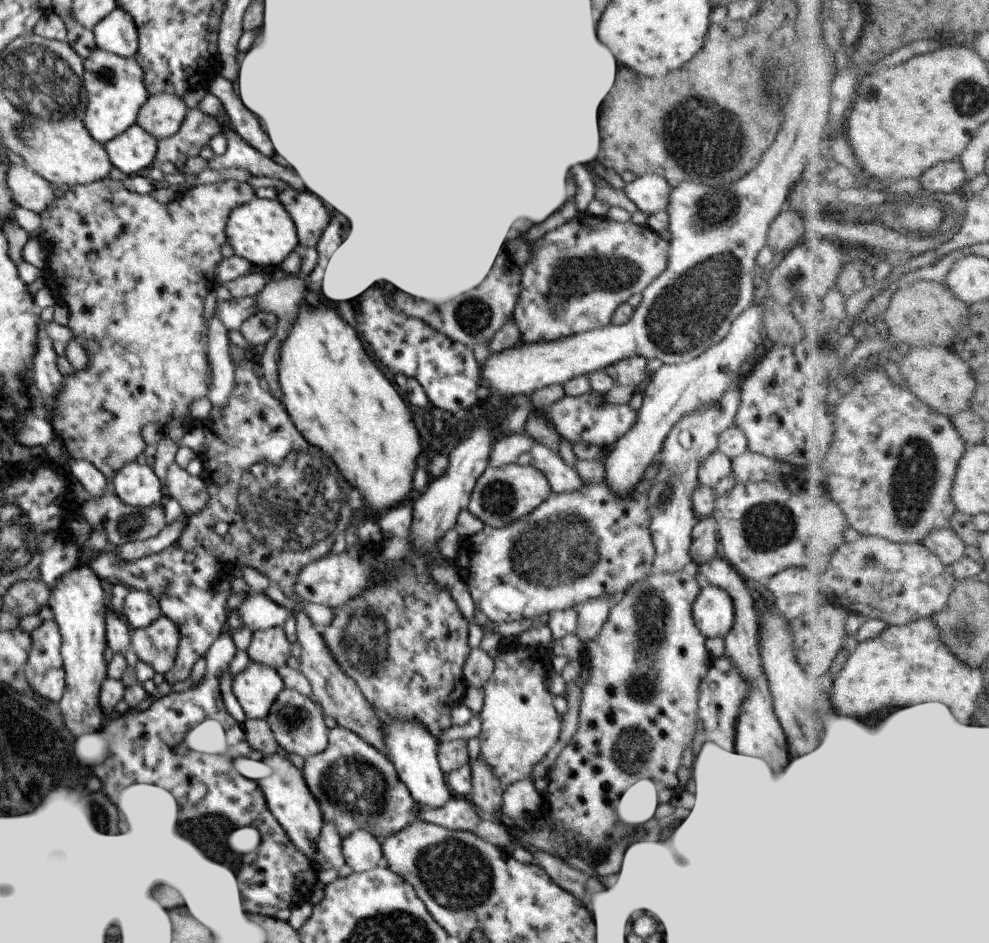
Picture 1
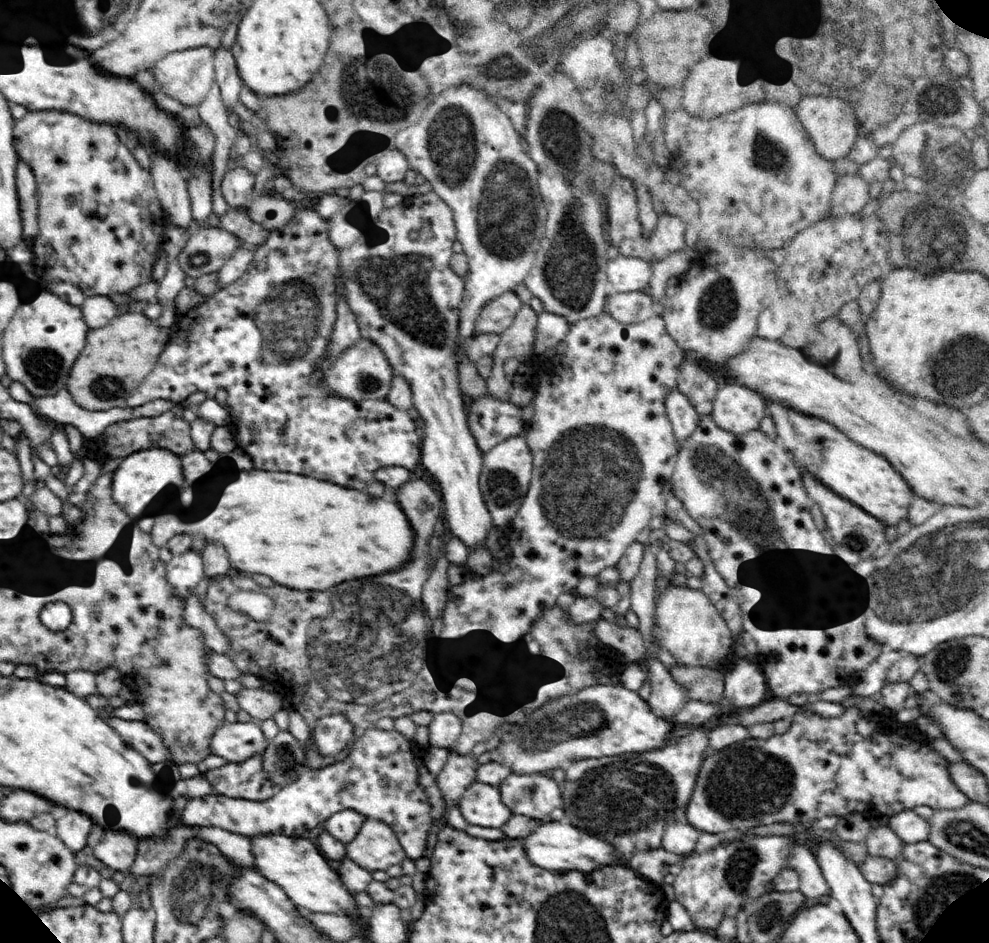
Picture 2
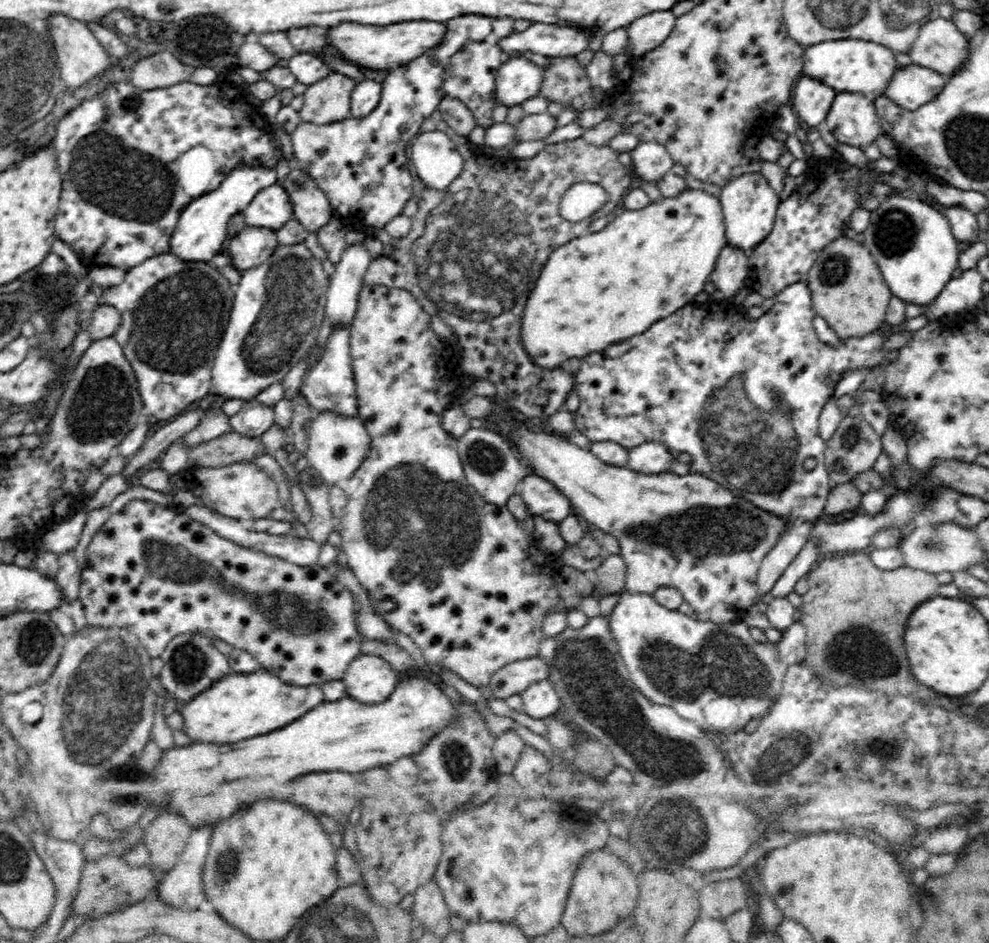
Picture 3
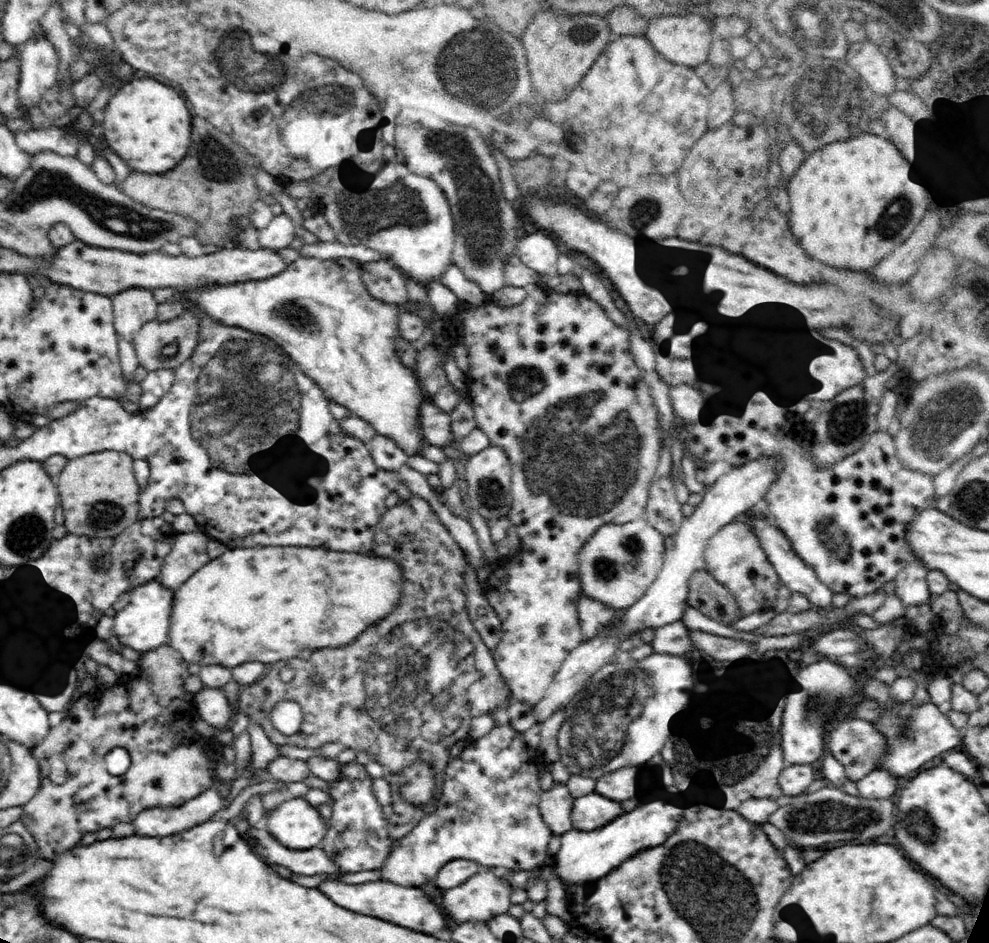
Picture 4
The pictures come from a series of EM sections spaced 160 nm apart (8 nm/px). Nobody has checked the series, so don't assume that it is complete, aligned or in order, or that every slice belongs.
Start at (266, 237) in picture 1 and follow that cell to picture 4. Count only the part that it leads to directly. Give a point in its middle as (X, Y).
(143, 625)

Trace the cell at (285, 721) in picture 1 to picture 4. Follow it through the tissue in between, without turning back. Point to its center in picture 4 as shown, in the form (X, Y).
(620, 785)

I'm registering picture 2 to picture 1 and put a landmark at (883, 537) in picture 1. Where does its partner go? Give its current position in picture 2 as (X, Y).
(810, 235)

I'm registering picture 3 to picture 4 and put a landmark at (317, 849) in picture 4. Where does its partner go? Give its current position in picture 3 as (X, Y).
(504, 54)

